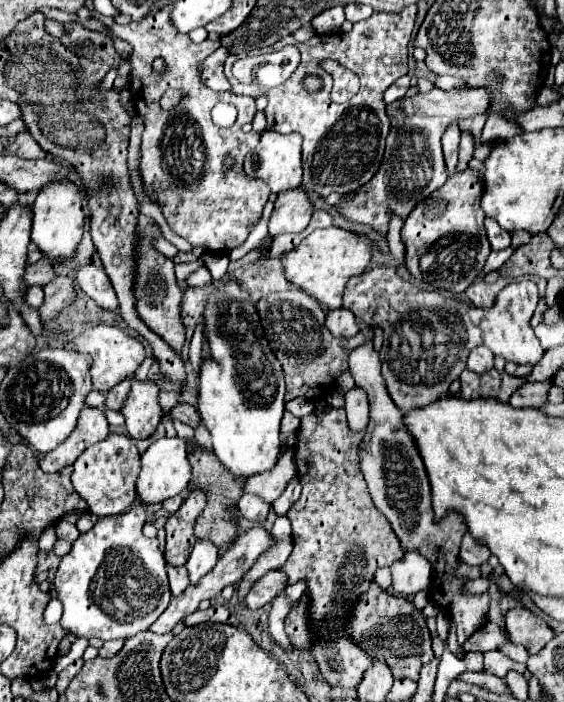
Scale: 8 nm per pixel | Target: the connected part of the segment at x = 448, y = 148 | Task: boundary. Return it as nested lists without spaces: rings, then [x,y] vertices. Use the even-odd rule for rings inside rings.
[[[451,125],[445,133],[443,133],[443,155],[445,155],[445,165],[447,165],[447,173],[453,175],[457,173],[457,153],[459,153],[459,127]]]

